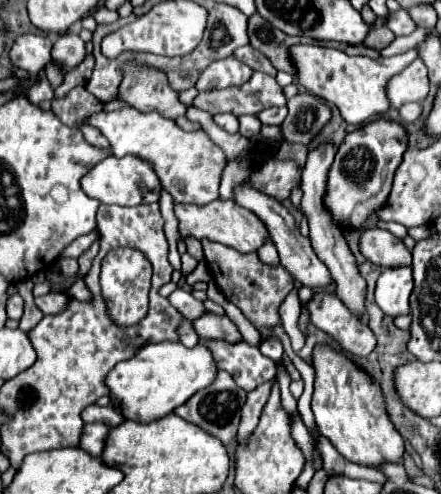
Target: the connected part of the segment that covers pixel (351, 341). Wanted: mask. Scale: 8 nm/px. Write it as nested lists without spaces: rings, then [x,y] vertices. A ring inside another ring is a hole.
[[[319,291],[309,303],[311,323],[331,335],[343,351],[355,357],[367,357],[377,339],[361,315],[355,315],[335,293]]]

